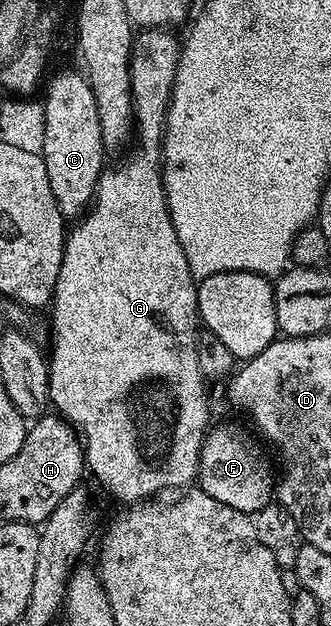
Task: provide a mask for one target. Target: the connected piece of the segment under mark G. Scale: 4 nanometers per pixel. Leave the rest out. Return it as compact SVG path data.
M148 28L134 37L131 101L135 104L137 143L124 164L108 167L99 177L95 199L76 223L80 224L66 233L61 270L49 308L52 328L47 395L54 411L68 424L77 426L85 445L86 471L99 476L108 494L123 506L150 501L166 488L186 489L196 483L203 438L209 428L207 419L211 416L206 400L208 381L199 361L197 280L191 275L185 250L177 238L163 185L161 145L181 53L180 37L173 33Z

